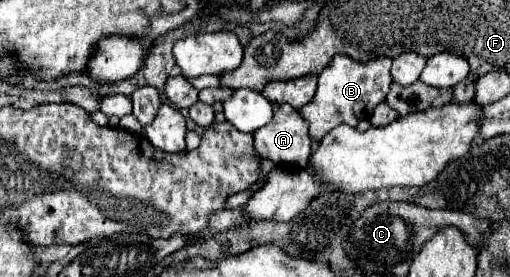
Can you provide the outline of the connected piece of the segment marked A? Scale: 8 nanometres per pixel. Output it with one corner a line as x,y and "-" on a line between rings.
279,104
273,112
273,120
253,132
253,146
261,158
271,160
277,166
307,166
311,154
311,138
301,114
289,104

